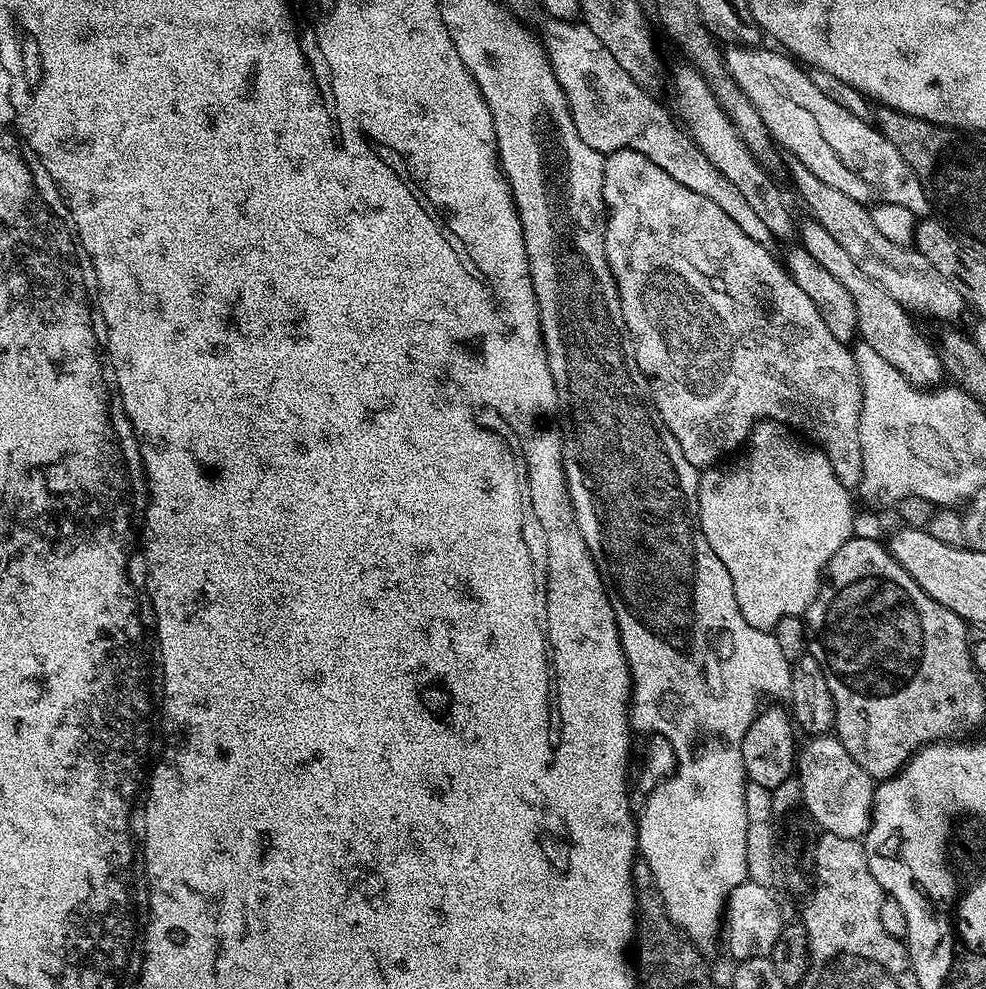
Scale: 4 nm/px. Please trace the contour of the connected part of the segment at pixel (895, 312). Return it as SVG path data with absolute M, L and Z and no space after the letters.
M811 218L805 219L804 225L798 228L798 244L810 254L810 258L815 258L818 263L830 273L833 278L838 278L846 290L850 290L850 298L854 300L854 306L858 310L858 326L856 327L859 339L868 344L877 354L882 354L890 366L894 366L910 382L938 382L945 379L946 373L943 363L939 360L939 354L934 347L933 341L928 341L920 333L920 328L915 324L917 321L910 315L908 309L904 308L874 282L862 270L858 270L858 262L842 250L842 245L836 241L818 221Z

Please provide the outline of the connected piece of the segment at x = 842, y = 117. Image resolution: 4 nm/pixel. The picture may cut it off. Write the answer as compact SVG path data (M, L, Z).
M728 46L723 49L724 61L742 94L754 102L754 110L762 118L762 122L772 133L773 141L781 149L784 148L797 160L801 160L826 186L834 186L834 190L842 190L846 198L854 198L861 202L879 202L882 204L901 204L906 206L917 218L924 218L929 215L930 201L927 192L920 184L920 179L906 166L902 154L890 146L890 142L882 135L879 127L862 122L862 118L854 118L850 110L838 106L834 98L826 98L814 82L810 82L807 71L791 55L783 51L771 52L765 46Z

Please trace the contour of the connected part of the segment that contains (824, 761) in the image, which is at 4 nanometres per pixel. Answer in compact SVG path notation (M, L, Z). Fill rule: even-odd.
M825 734L805 739L796 757L795 775L800 782L802 808L812 815L817 829L838 834L838 838L860 840L872 825L872 803L876 784L850 754L835 734Z

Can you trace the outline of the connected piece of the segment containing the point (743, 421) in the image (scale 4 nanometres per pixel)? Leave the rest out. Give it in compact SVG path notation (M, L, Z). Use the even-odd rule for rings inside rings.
M629 148L605 155L602 194L606 209L604 249L620 295L622 318L628 327L638 366L648 379L652 404L658 410L670 434L674 434L674 438L682 446L682 454L686 454L686 458L697 470L713 467L725 458L731 457L747 441L752 427L759 420L777 420L779 424L787 424L789 428L803 434L817 448L822 449L826 458L830 458L830 466L834 474L838 474L838 482L842 482L849 490L855 489L862 478L862 446L860 445L862 386L856 357L849 345L838 342L838 338L830 334L826 322L822 322L822 314L818 314L818 306L814 306L814 302L806 298L802 286L794 282L794 278L788 273L783 263L773 253L762 250L762 246L758 246L754 238L749 238L717 204L710 202L710 198L702 198L702 194L694 194L694 190L686 190L686 186L682 186L682 182L674 182L674 178L670 178L666 170L654 166L654 162L650 162L645 156Z

